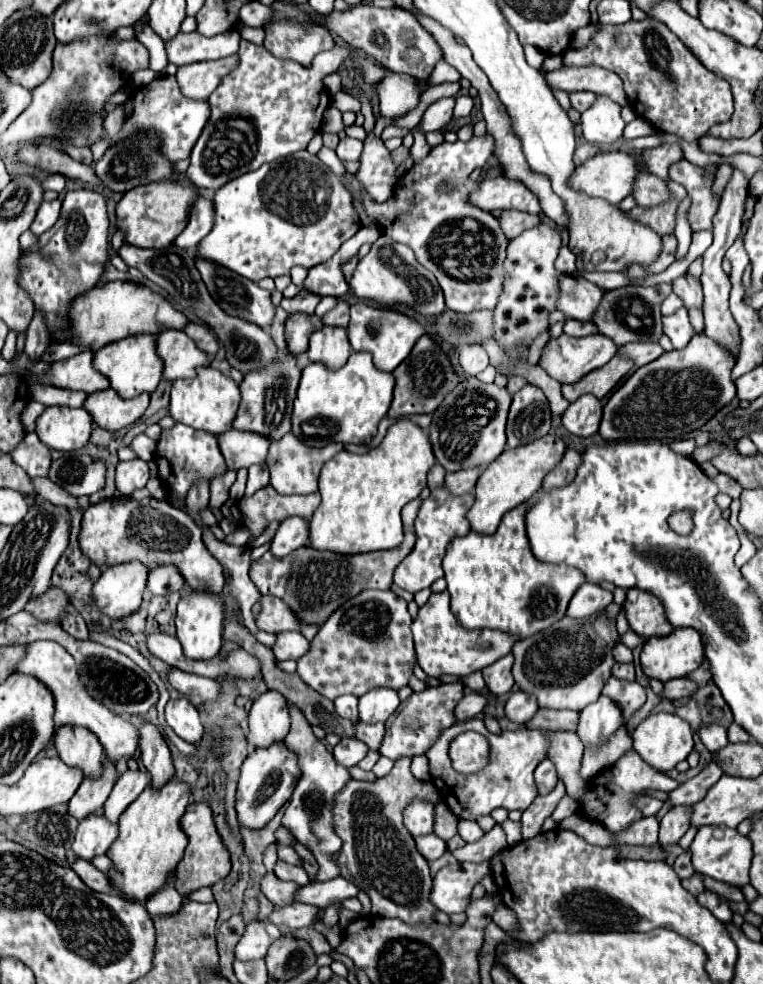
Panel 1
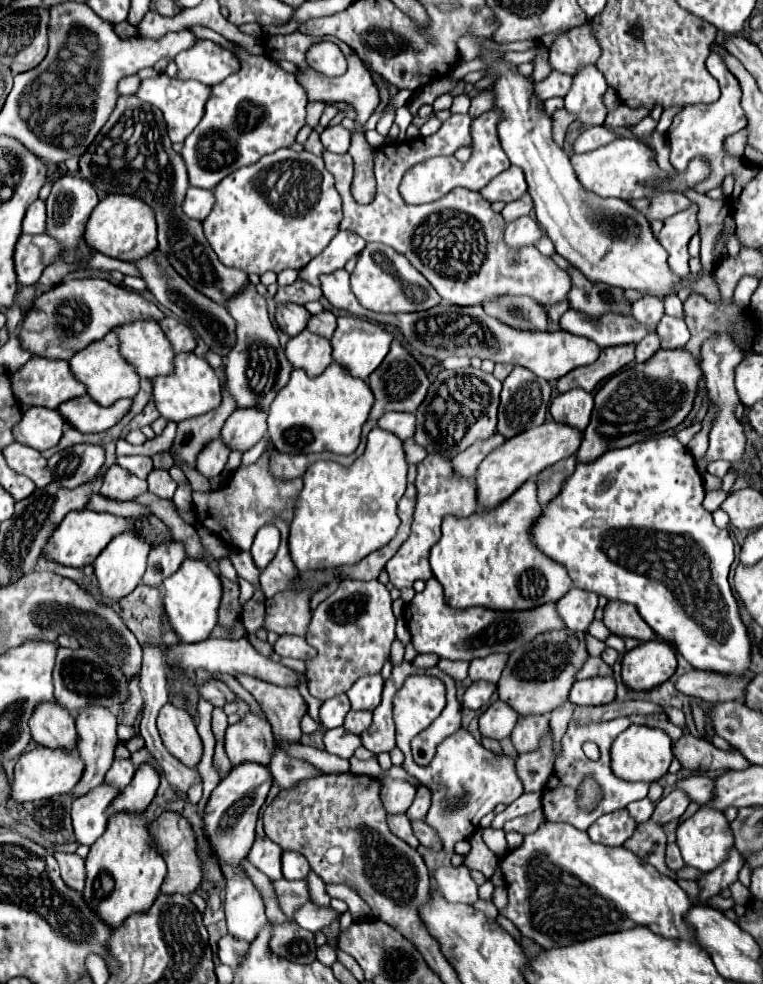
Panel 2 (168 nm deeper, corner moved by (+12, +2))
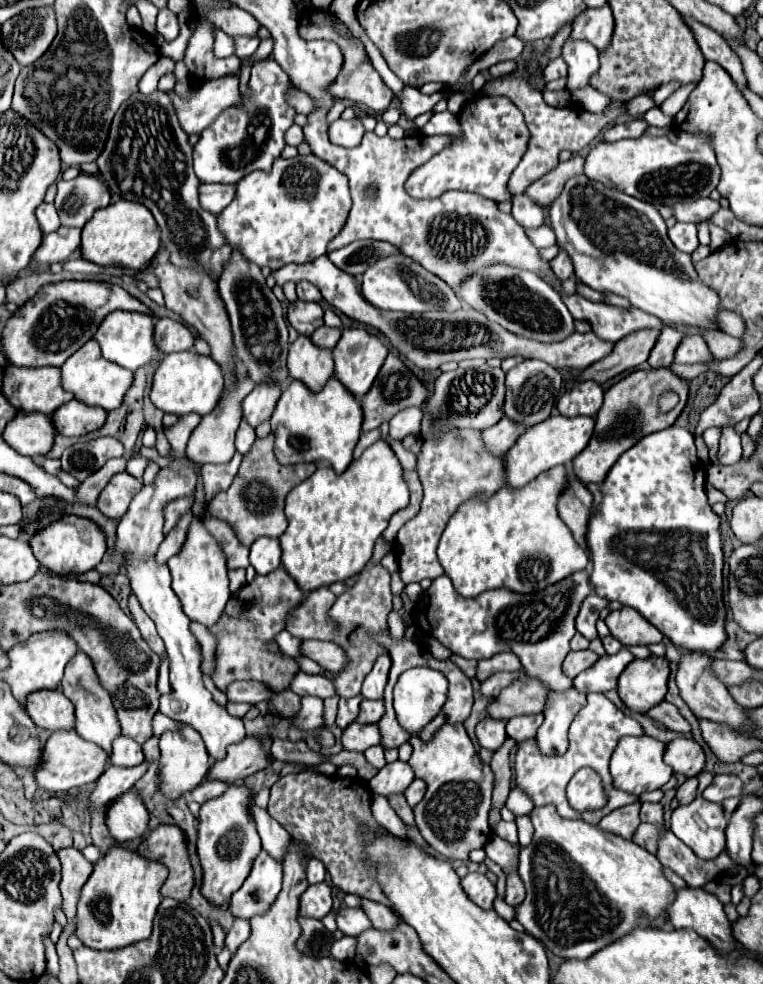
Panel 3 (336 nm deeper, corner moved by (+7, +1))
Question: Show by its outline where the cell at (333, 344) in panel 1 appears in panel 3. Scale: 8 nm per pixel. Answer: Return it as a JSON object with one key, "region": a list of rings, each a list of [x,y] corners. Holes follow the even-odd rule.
{"region":[[[298,336],[288,350],[288,376],[302,382],[312,392],[324,388],[334,374],[332,352],[316,348],[308,336]]]}

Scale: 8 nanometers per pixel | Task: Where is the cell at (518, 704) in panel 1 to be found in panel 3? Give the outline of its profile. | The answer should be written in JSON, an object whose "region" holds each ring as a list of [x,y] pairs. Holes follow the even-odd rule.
{"region":[[[484,718],[476,726],[476,740],[482,748],[496,752],[506,740],[506,720]]]}

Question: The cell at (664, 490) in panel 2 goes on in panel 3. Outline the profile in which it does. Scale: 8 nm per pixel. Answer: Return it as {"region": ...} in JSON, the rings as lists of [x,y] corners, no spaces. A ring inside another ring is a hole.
{"region":[[[668,426],[660,432],[644,436],[626,450],[608,472],[602,486],[590,484],[592,494],[598,492],[598,508],[588,522],[586,542],[592,554],[590,582],[598,596],[618,600],[638,610],[654,624],[674,646],[714,654],[726,640],[724,632],[724,600],[722,600],[722,536],[720,518],[706,500],[704,464],[696,458],[694,434],[684,426]]]}

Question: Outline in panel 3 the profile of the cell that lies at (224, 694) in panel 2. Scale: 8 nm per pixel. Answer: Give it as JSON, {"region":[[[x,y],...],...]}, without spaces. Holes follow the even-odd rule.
{"region":[[[232,682],[228,686],[228,700],[230,702],[248,702],[248,704],[258,704],[262,700],[268,700],[272,696],[272,690],[264,686],[262,682]]]}

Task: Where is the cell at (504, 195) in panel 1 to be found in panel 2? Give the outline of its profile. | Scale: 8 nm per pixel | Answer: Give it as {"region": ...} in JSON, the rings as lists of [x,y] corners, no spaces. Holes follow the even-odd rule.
{"region":[[[511,165],[507,171],[497,175],[495,179],[491,179],[489,185],[485,185],[479,193],[489,203],[495,203],[495,201],[503,201],[503,203],[517,201],[519,197],[523,197],[527,193],[527,183],[525,183],[523,171],[519,167],[515,167],[515,165]]]}

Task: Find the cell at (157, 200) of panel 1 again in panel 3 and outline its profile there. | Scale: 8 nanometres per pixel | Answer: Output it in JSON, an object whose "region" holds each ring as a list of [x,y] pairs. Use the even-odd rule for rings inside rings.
{"region":[[[118,200],[106,208],[96,210],[96,214],[82,228],[82,258],[98,266],[118,266],[128,270],[142,270],[150,264],[160,248],[160,230],[146,206],[138,202]]]}

